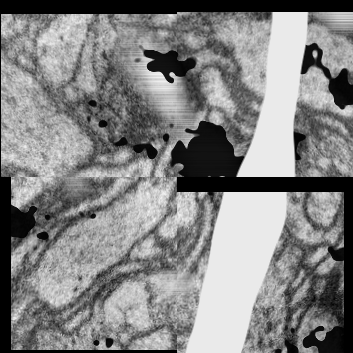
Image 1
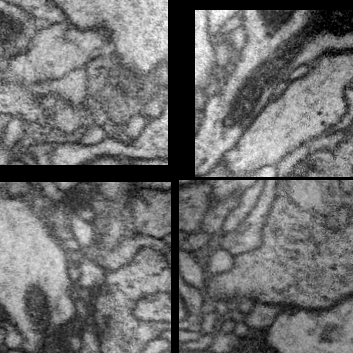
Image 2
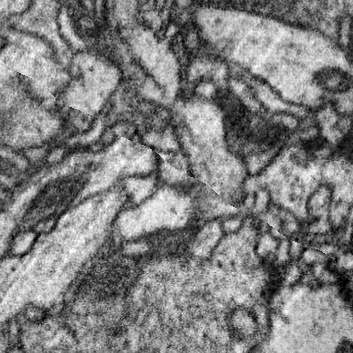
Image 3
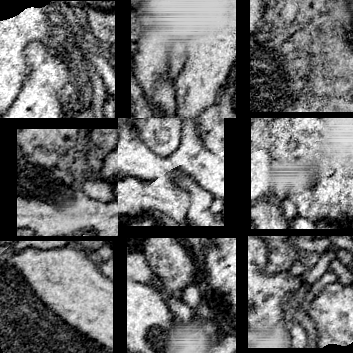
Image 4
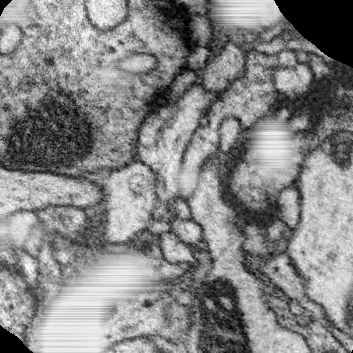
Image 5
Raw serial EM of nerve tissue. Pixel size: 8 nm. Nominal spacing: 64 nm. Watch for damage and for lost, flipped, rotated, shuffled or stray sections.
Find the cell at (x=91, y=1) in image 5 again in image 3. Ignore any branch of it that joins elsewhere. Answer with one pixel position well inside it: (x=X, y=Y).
(x=243, y=322)

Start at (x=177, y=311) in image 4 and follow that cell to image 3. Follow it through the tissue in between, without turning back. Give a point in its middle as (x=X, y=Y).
(x=262, y=92)

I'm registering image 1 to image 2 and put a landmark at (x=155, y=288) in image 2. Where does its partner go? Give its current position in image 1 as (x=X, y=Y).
(x=306, y=204)

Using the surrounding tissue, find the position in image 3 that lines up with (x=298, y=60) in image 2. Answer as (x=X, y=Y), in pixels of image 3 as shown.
(x=11, y=242)

